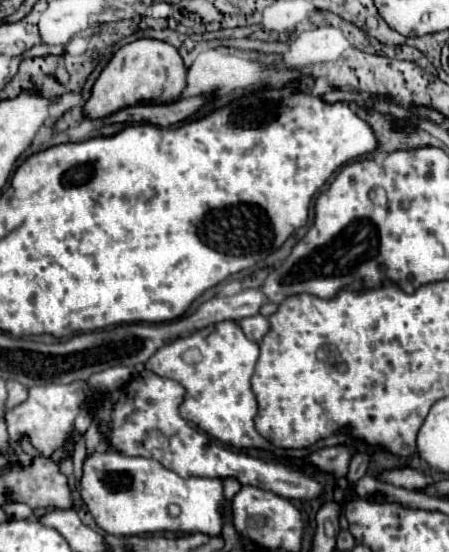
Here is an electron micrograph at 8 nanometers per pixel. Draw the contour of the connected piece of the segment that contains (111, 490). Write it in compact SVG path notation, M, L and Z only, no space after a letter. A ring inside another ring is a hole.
M95 452L85 458L83 478L81 478L81 498L87 504L95 524L111 534L111 536L143 536L143 534L159 534L159 532L175 532L175 534L207 534L219 536L223 524L233 518L231 500L223 496L223 480L221 478L181 478L175 472L167 470L157 460L123 456L119 452ZM169 504L179 504L181 514L171 516Z

